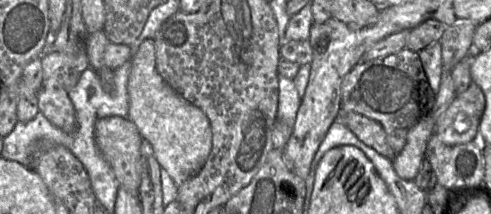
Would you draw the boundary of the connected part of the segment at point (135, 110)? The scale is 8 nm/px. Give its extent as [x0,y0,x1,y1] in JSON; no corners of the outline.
[127,39,212,187]

